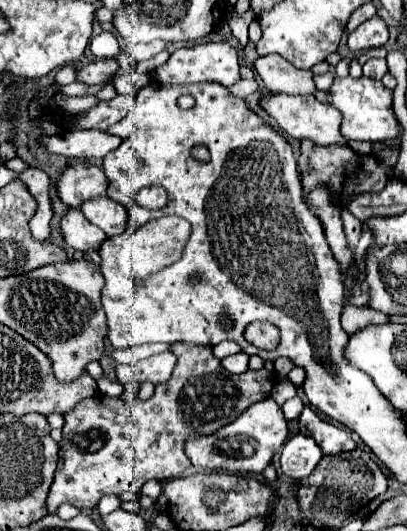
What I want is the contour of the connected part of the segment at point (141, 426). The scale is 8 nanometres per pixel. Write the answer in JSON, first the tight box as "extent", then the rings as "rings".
{"extent":[48,344,274,514],"rings":[[[172,344],[170,352],[178,358],[176,368],[168,382],[156,385],[154,396],[150,400],[132,400],[122,402],[120,398],[96,394],[84,398],[72,410],[64,414],[62,440],[60,440],[60,460],[54,472],[54,482],[48,496],[48,508],[54,514],[62,502],[74,502],[78,510],[92,510],[98,500],[106,494],[132,492],[138,494],[142,484],[148,480],[170,480],[180,476],[190,468],[186,454],[182,452],[182,440],[186,436],[200,436],[216,432],[228,422],[236,420],[248,406],[254,402],[266,400],[274,388],[272,372],[268,370],[246,370],[244,374],[230,374],[222,368],[220,360],[212,356],[212,346],[200,344]]]}

